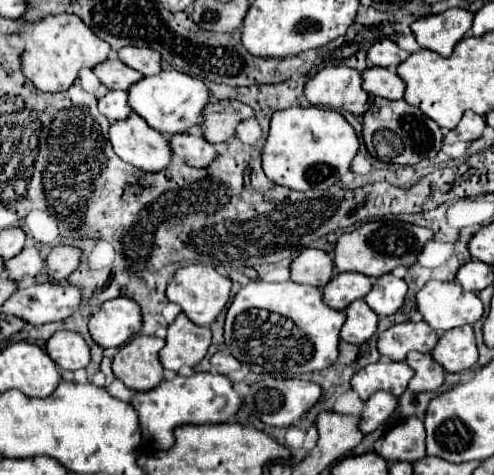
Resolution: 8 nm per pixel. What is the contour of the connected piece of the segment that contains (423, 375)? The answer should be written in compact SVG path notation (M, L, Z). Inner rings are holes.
M412 351L406 357L406 363L416 371L416 375L412 377L408 389L414 393L420 391L438 391L444 383L444 367L440 367L440 363L436 363L432 359L432 355L424 355L424 353L416 353Z

